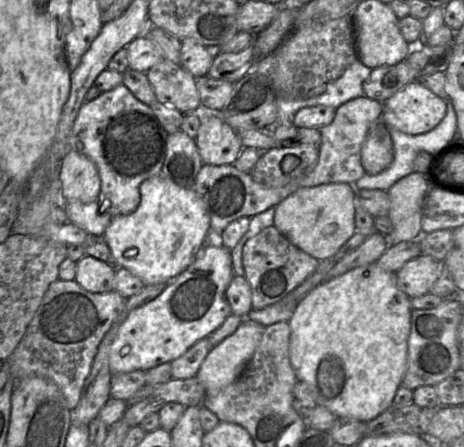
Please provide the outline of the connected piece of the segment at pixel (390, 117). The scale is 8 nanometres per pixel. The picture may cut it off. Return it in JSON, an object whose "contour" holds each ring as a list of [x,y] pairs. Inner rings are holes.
{"contour":[[[413,81],[383,103],[382,121],[390,128],[418,135],[435,128],[446,113],[444,98]]]}

